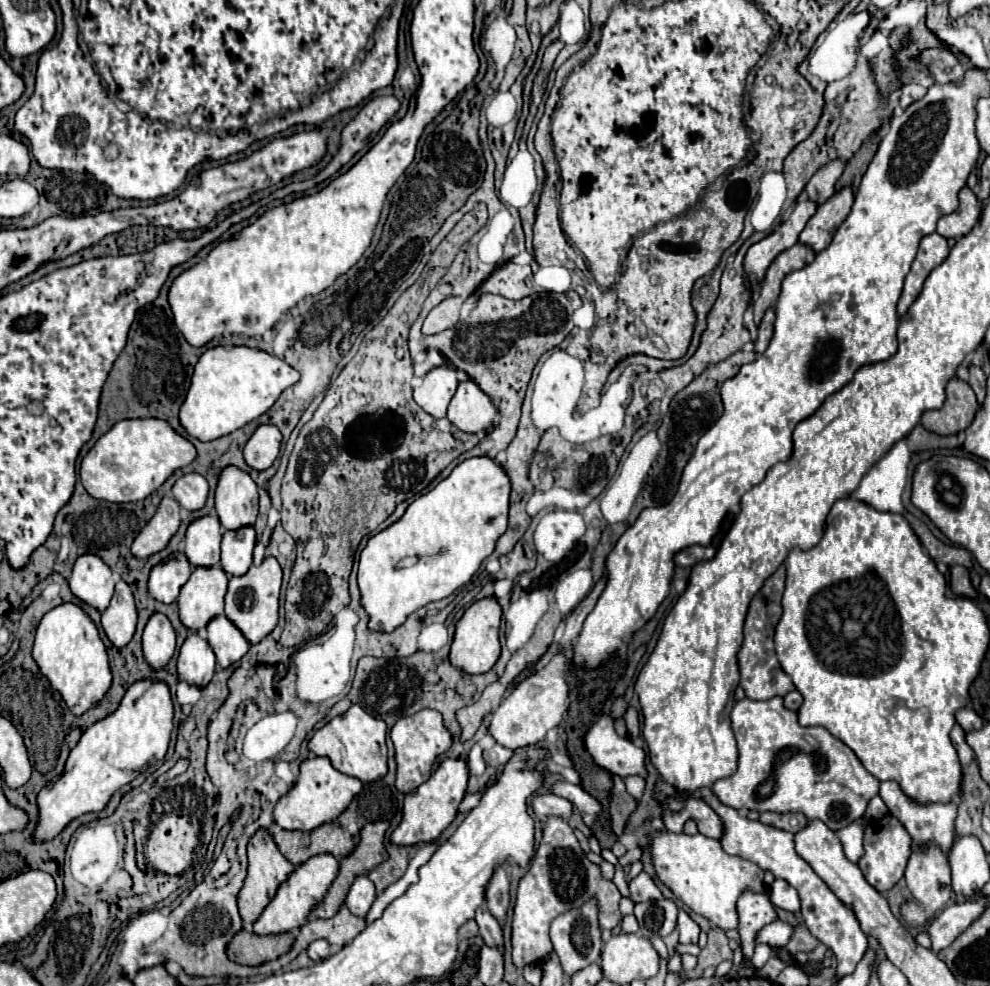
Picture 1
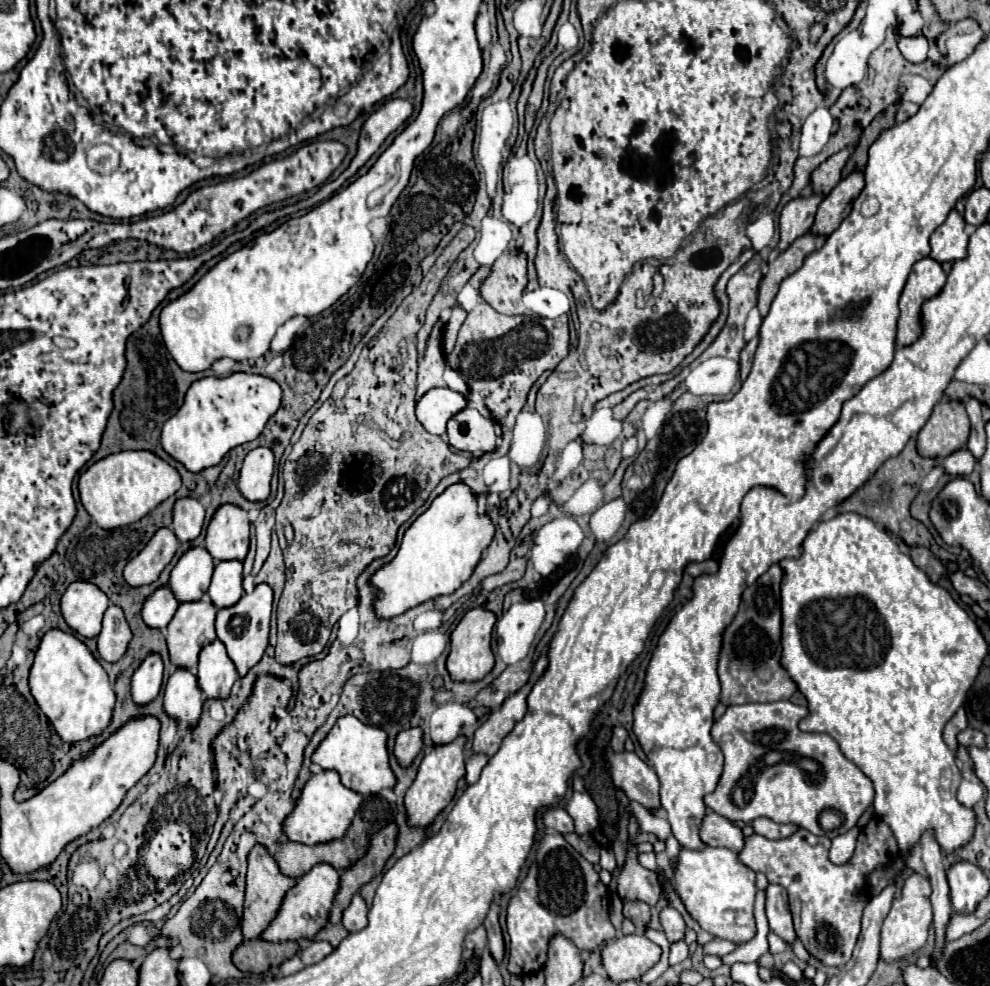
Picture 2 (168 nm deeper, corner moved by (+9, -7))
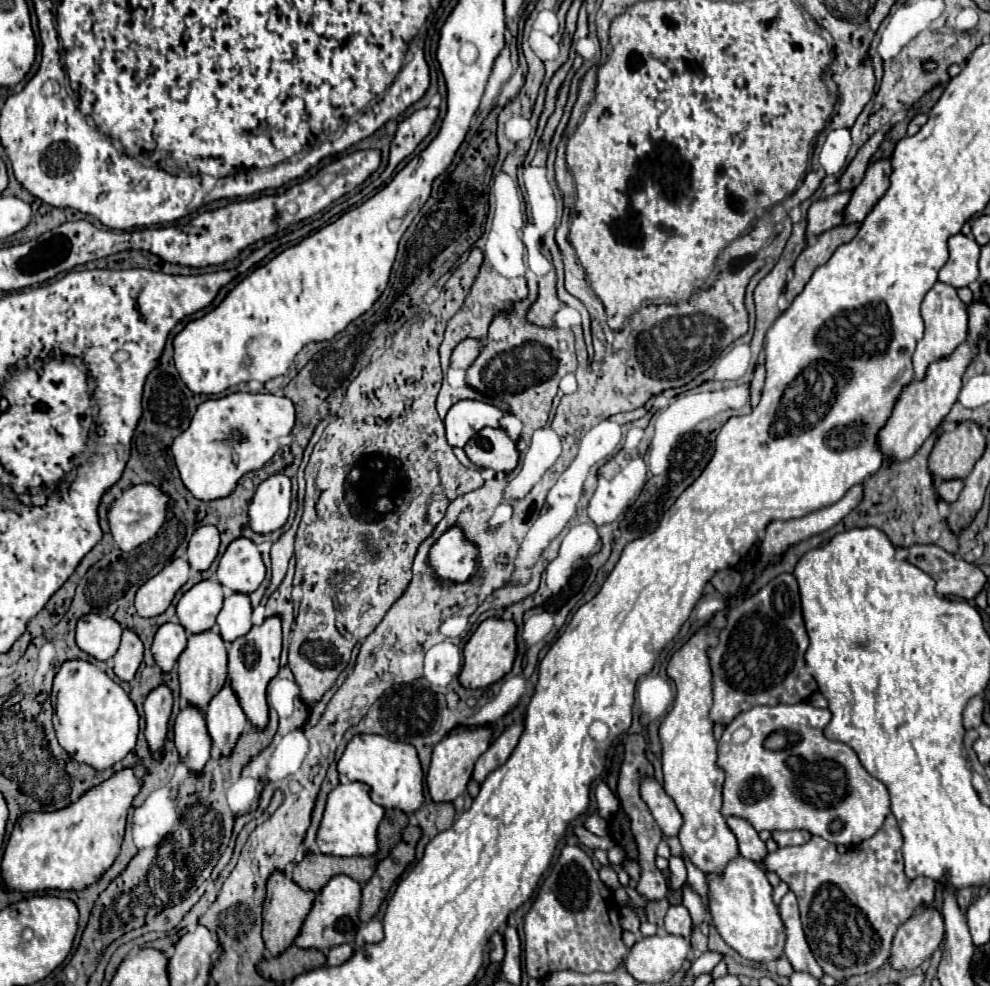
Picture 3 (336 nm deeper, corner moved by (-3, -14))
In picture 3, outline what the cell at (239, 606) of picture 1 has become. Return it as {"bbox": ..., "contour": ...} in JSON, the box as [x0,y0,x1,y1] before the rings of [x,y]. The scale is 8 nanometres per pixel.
{"bbox":[228,615,282,727],"contour":[[[270,615],[262,625],[254,625],[246,635],[234,639],[228,645],[228,675],[232,679],[232,689],[240,699],[240,705],[248,721],[256,727],[266,727],[268,723],[268,705],[266,705],[266,685],[278,673],[282,647],[282,623],[278,615]]]}

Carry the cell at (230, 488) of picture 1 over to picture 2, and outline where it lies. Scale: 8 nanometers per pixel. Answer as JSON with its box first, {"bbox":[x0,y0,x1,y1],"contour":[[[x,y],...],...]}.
{"bbox":[206,504,250,564],"contour":[[[232,504],[220,506],[214,518],[210,520],[206,532],[206,550],[210,552],[214,564],[224,560],[244,562],[250,546],[248,534],[248,514]]]}

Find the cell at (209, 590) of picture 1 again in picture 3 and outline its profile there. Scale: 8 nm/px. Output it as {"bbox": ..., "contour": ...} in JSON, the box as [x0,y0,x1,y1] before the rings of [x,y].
{"bbox":[176,629,226,709],"contour":[[[212,629],[200,631],[200,635],[190,635],[188,645],[176,663],[176,669],[180,675],[180,695],[188,703],[204,709],[226,681],[226,643],[220,639],[220,633]]]}

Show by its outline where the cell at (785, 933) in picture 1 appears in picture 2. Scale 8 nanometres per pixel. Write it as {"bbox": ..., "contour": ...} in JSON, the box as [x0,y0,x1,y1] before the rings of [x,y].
{"bbox":[702,938,736,956],"contour":[[[714,938],[712,942],[708,942],[708,944],[702,946],[704,954],[712,954],[712,956],[724,956],[724,954],[732,952],[734,948],[736,948],[736,944],[728,942],[728,940],[720,940],[720,938]]]}

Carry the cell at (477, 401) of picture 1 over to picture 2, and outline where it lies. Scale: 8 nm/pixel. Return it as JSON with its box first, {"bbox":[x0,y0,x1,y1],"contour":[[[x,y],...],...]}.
{"bbox":[448,408,496,452],"contour":[[[466,408],[448,422],[448,442],[462,452],[494,452],[496,450],[496,428],[474,408]]]}

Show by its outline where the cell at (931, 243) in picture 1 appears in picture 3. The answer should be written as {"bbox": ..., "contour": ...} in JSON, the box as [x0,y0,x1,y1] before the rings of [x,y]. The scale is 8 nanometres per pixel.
{"bbox":[912,281,968,379],"contour":[[[936,281],[934,287],[926,293],[926,297],[922,301],[920,313],[922,313],[926,329],[924,329],[924,337],[918,341],[916,351],[912,355],[916,379],[924,377],[928,363],[932,363],[934,359],[940,359],[940,357],[952,353],[966,339],[966,325],[968,325],[966,305],[960,301],[956,289],[952,285],[946,285],[946,283],[940,283],[940,281]]]}

